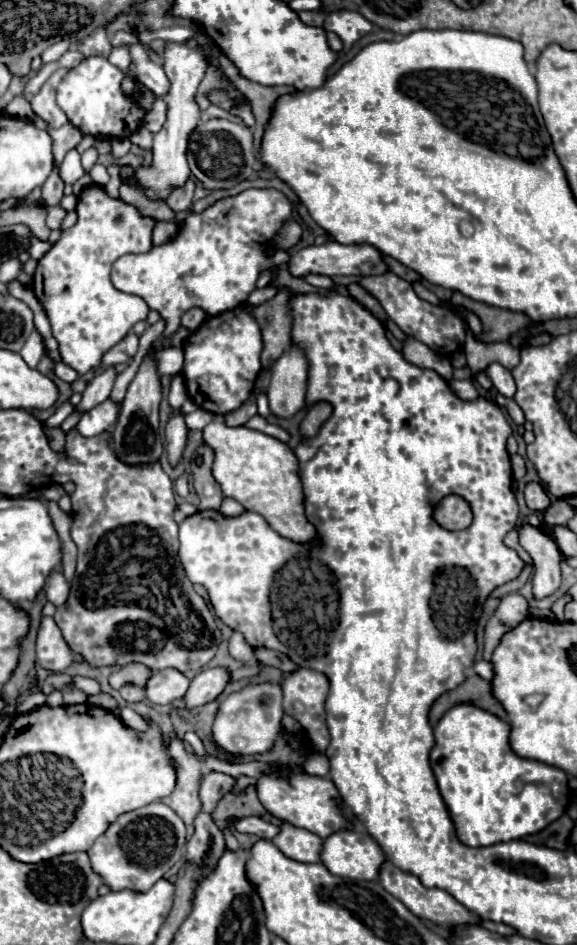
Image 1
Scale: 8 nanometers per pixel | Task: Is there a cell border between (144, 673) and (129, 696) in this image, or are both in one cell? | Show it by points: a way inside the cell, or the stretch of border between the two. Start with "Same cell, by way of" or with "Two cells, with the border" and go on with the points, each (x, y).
Two cells, with the border (118, 691), (124, 684), (127, 683), (137, 684), (138, 686), (140, 686), (140, 688), (145, 689)

